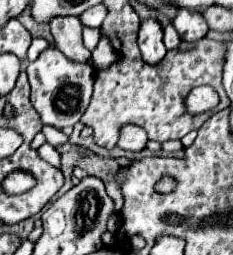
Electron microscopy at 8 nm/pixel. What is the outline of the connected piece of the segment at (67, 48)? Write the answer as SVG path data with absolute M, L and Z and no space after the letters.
M63 16L51 22L51 36L55 48L61 50L73 62L89 62L91 52L81 40L81 22L77 16Z

